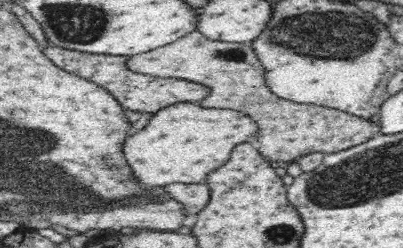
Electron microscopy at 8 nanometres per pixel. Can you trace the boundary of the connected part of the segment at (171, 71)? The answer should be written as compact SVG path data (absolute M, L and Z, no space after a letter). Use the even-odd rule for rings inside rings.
M189 32L179 40L161 46L153 52L145 52L139 56L131 56L125 66L131 72L151 74L151 76L167 76L189 80L209 88L209 96L201 100L203 108L231 108L243 112L257 124L257 142L259 154L275 160L275 162L291 162L311 152L334 153L363 144L375 137L378 132L377 122L366 121L357 117L307 104L289 104L285 100L277 100L271 94L261 76L261 64L253 56L253 50L247 44L227 44L207 40L199 32ZM215 76L219 80L209 80Z

